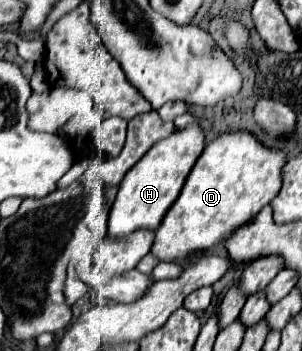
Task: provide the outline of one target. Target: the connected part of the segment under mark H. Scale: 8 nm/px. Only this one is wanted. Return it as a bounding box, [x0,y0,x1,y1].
[108,124,206,238]

